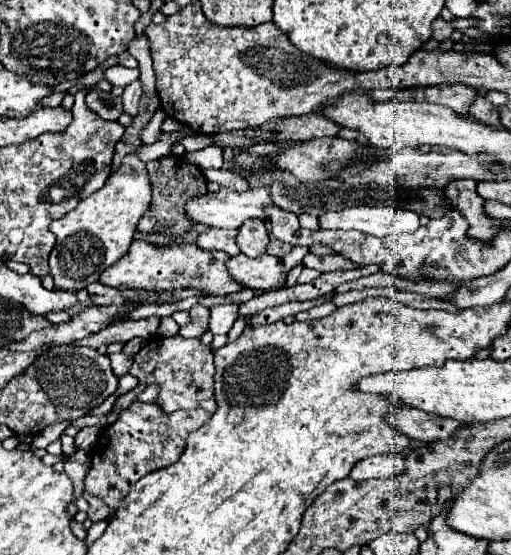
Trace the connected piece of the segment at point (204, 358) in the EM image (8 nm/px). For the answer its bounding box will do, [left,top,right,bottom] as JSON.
[129,335,217,413]

